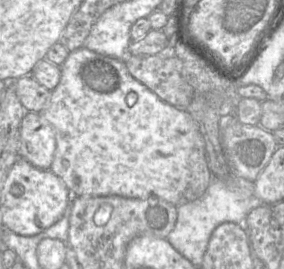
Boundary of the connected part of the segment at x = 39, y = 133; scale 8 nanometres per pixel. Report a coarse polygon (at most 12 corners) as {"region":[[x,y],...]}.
{"region":[[26,112],[19,156],[49,170],[55,131],[41,113]]}

